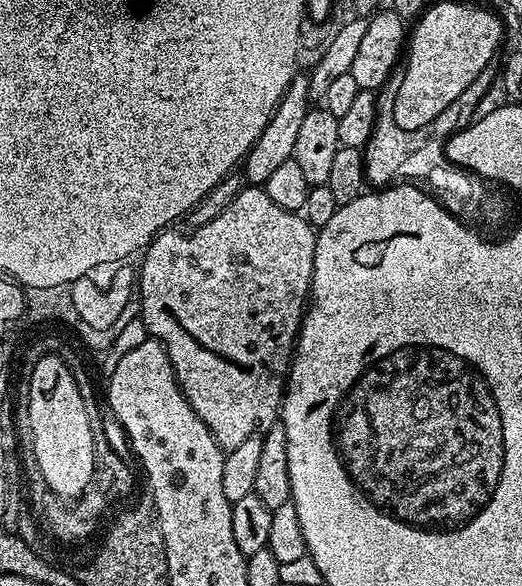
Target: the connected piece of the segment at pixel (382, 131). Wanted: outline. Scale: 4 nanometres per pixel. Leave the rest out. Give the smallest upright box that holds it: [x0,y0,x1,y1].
[362,69,497,187]

